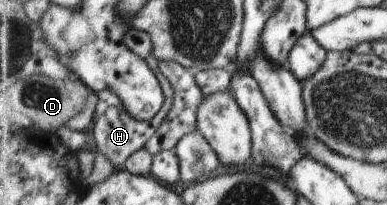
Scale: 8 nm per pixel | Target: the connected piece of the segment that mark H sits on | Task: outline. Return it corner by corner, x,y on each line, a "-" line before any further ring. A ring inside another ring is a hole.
110,89
102,91
98,94
99,101
97,103
96,113
94,113
95,124
91,130
91,140
95,151
101,153
112,165
115,170
122,170
126,165
126,161
139,149
142,149
148,143
148,139
158,131
162,125
161,118
150,119
148,121
138,121
126,111
124,101
120,99

